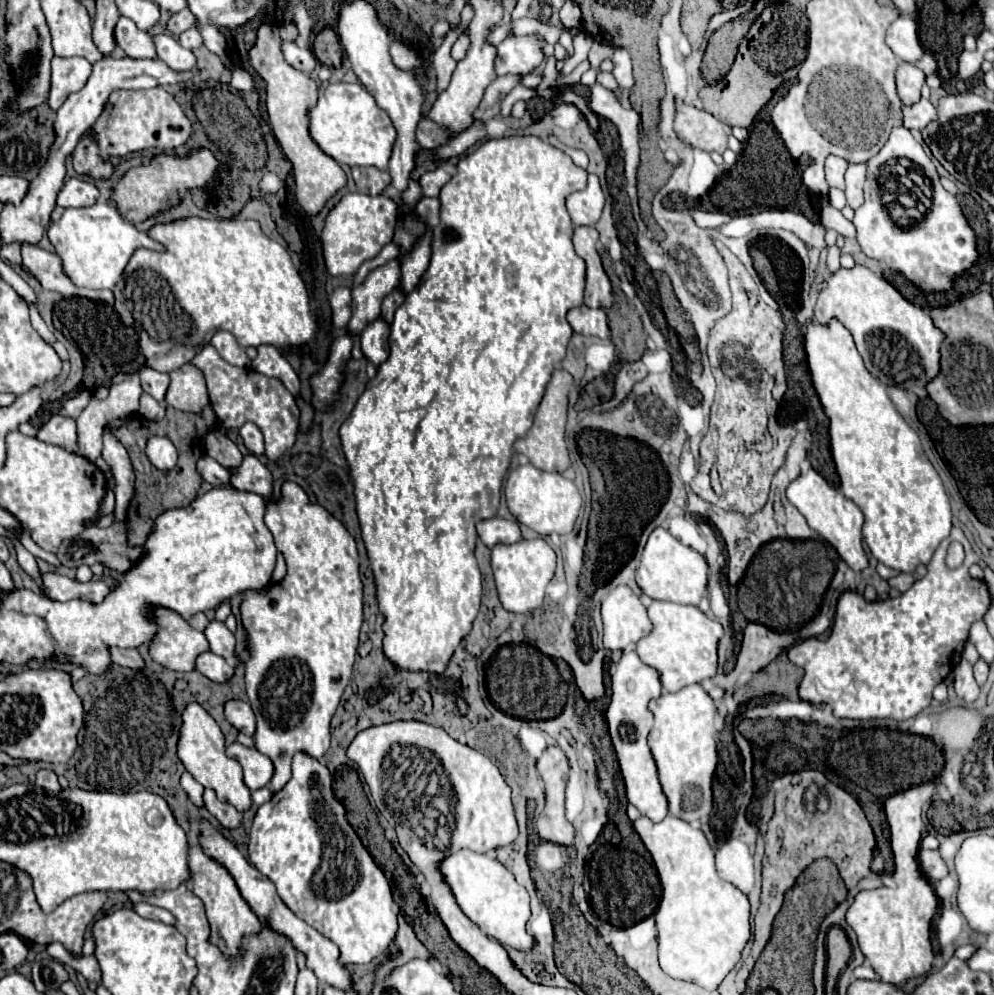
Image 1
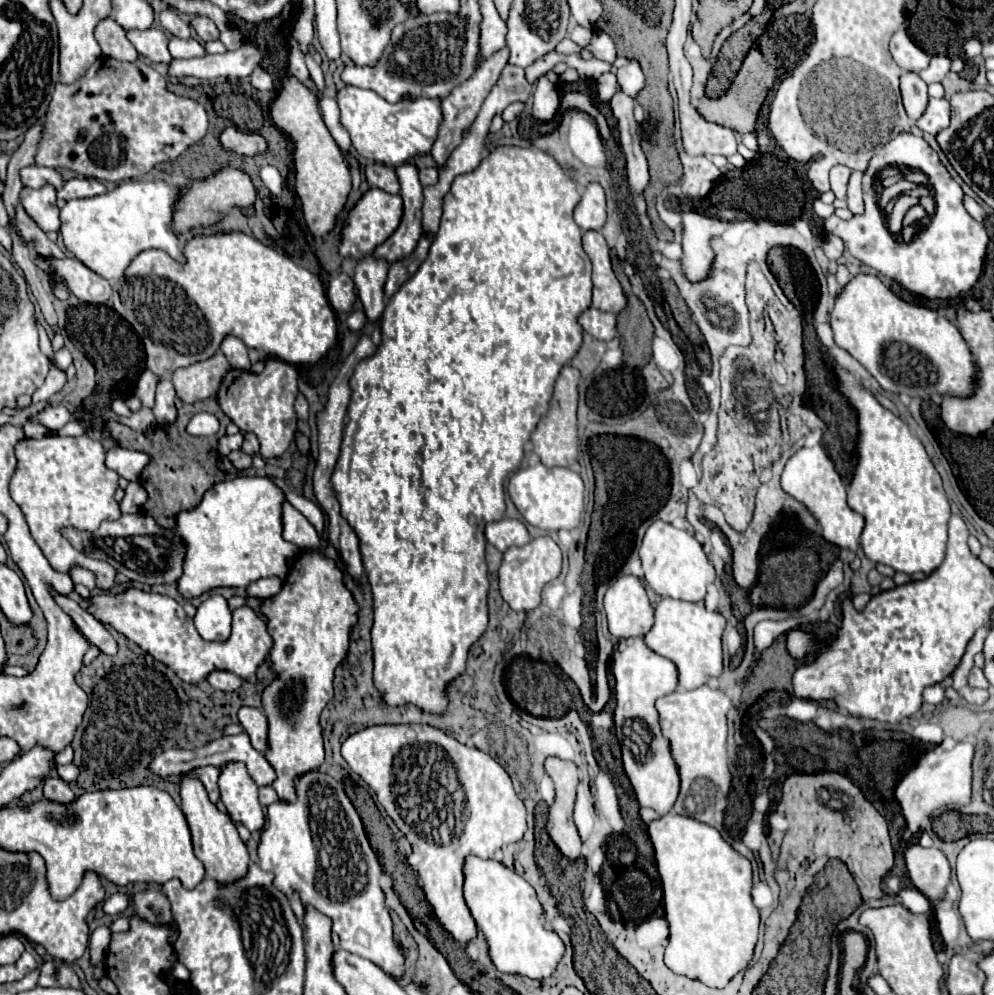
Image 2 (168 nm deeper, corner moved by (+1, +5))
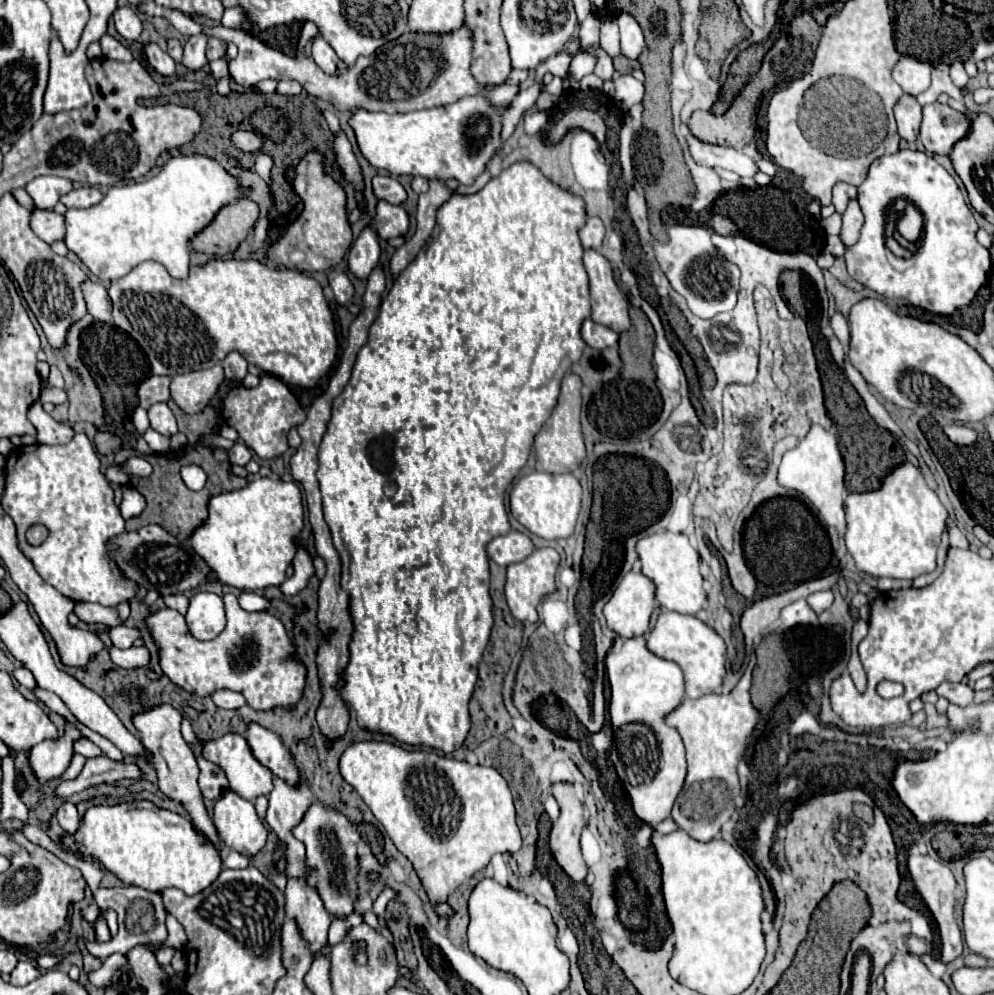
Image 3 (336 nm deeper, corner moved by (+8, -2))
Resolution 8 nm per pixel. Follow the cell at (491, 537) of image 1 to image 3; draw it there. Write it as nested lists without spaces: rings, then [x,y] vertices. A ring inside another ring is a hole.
[[[509,531],[507,535],[499,535],[499,537],[491,539],[491,543],[487,545],[489,557],[501,567],[507,567],[509,563],[519,563],[533,549],[535,547],[533,547],[531,539],[519,531]]]

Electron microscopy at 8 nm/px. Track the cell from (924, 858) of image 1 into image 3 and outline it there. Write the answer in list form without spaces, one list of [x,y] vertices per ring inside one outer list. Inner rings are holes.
[[[911,855],[909,861],[907,861],[907,869],[909,869],[909,877],[913,879],[915,883],[915,889],[917,893],[921,895],[921,899],[925,901],[925,905],[929,907],[931,915],[935,917],[937,921],[937,929],[939,929],[939,935],[941,935],[941,943],[943,943],[943,961],[949,963],[953,961],[955,957],[961,955],[963,951],[963,943],[961,943],[961,931],[955,923],[955,917],[953,917],[953,889],[955,889],[955,877],[953,873],[949,871],[949,867],[943,863],[943,861],[935,861],[931,859],[929,855]]]

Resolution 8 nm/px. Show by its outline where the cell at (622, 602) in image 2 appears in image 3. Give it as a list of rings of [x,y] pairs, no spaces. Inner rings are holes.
[[[629,571],[603,607],[607,627],[623,639],[643,635],[649,629],[653,601],[653,583],[643,573]]]

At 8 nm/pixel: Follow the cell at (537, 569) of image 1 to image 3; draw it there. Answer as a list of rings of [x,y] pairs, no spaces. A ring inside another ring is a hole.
[[[543,547],[543,549],[535,549],[527,559],[513,563],[507,567],[507,581],[505,581],[505,599],[507,605],[513,613],[513,617],[517,621],[529,621],[535,623],[537,621],[537,603],[543,595],[555,591],[555,571],[559,567],[559,553],[555,549]]]

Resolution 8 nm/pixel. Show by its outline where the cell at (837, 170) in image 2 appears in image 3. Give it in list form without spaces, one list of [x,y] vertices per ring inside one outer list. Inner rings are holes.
[[[835,183],[833,187],[833,205],[837,209],[837,213],[843,213],[847,207],[849,199],[855,199],[857,195],[857,187],[849,185],[849,183]]]

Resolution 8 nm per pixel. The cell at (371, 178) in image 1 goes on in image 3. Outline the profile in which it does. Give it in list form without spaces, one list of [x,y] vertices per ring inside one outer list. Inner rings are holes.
[[[385,175],[373,177],[373,193],[375,193],[377,199],[385,199],[393,205],[401,205],[407,199],[407,193],[401,187],[401,183],[397,179],[385,177]]]

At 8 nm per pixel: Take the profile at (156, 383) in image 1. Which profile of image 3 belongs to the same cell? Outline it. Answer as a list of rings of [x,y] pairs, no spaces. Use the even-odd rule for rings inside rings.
[[[155,403],[149,407],[149,421],[151,427],[163,435],[175,435],[177,423],[173,411],[167,407],[167,403]]]

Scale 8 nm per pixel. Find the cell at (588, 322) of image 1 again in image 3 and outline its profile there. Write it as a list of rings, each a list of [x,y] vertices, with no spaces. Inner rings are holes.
[[[591,319],[583,321],[583,325],[581,325],[581,337],[593,349],[613,347],[613,345],[617,345],[617,339],[619,339],[619,335],[613,329],[605,327],[605,325],[599,325],[599,323],[591,321]]]

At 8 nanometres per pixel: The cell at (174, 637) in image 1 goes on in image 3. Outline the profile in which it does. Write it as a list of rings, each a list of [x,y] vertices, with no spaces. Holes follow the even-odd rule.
[[[225,595],[223,601],[227,613],[227,629],[215,641],[195,641],[195,645],[185,643],[181,649],[179,645],[175,647],[175,631],[189,635],[183,615],[165,607],[145,617],[145,627],[159,647],[159,665],[163,673],[171,679],[173,685],[199,697],[211,695],[215,689],[231,689],[239,691],[247,699],[247,705],[253,709],[295,705],[305,685],[305,667],[287,659],[287,655],[293,651],[293,645],[285,633],[283,623],[265,611],[245,613],[237,605],[235,595]],[[247,637],[251,641],[243,643]]]

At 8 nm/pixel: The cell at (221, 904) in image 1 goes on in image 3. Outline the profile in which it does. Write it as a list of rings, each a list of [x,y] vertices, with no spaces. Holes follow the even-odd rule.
[[[161,705],[161,707],[155,707],[155,709],[147,711],[147,713],[141,713],[141,715],[133,717],[133,723],[135,723],[137,731],[141,733],[141,741],[143,741],[145,749],[149,749],[149,755],[153,759],[153,765],[155,765],[155,771],[157,771],[157,779],[159,779],[159,789],[169,799],[179,801],[185,807],[193,827],[207,841],[211,841],[221,853],[225,853],[227,847],[221,841],[217,827],[215,827],[213,819],[209,817],[209,813],[205,809],[203,795],[201,795],[201,789],[197,785],[197,777],[199,777],[197,759],[195,759],[193,751],[189,749],[189,745],[185,743],[185,739],[181,735],[181,721],[183,721],[183,715],[179,711],[175,711],[171,705]]]

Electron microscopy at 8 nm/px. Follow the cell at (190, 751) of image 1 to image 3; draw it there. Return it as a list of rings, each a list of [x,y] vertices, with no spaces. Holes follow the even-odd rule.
[[[227,791],[215,803],[213,823],[221,835],[221,841],[243,855],[257,853],[267,841],[267,829],[259,821],[255,807],[249,799],[243,799],[235,791]]]

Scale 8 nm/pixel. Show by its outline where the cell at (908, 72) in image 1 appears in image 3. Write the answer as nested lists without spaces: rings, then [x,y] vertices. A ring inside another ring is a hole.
[[[905,93],[895,105],[895,119],[899,135],[907,141],[915,141],[919,137],[919,125],[921,125],[921,105],[919,101]]]

